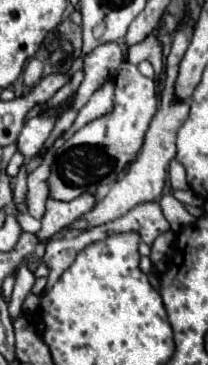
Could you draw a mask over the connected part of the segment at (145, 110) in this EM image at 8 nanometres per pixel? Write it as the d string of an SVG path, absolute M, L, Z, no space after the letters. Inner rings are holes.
M124 62L114 76L114 88L114 110L98 120L88 122L56 152L52 174L48 178L52 198L68 202L88 192L88 184L90 188L110 186L118 180L122 170L136 160L136 154L144 144L144 134L158 108L156 86L154 80L142 76L134 64Z

